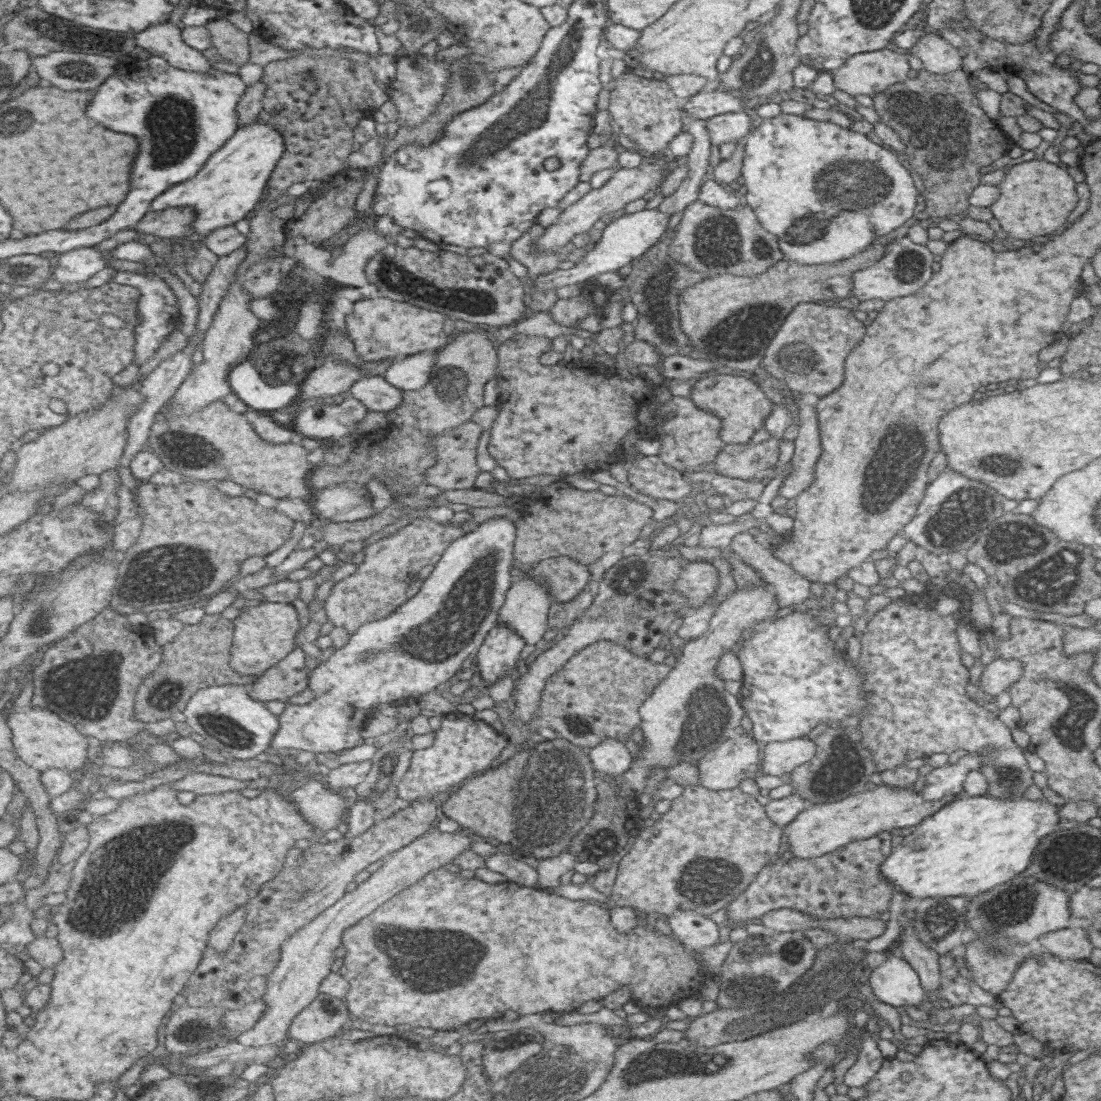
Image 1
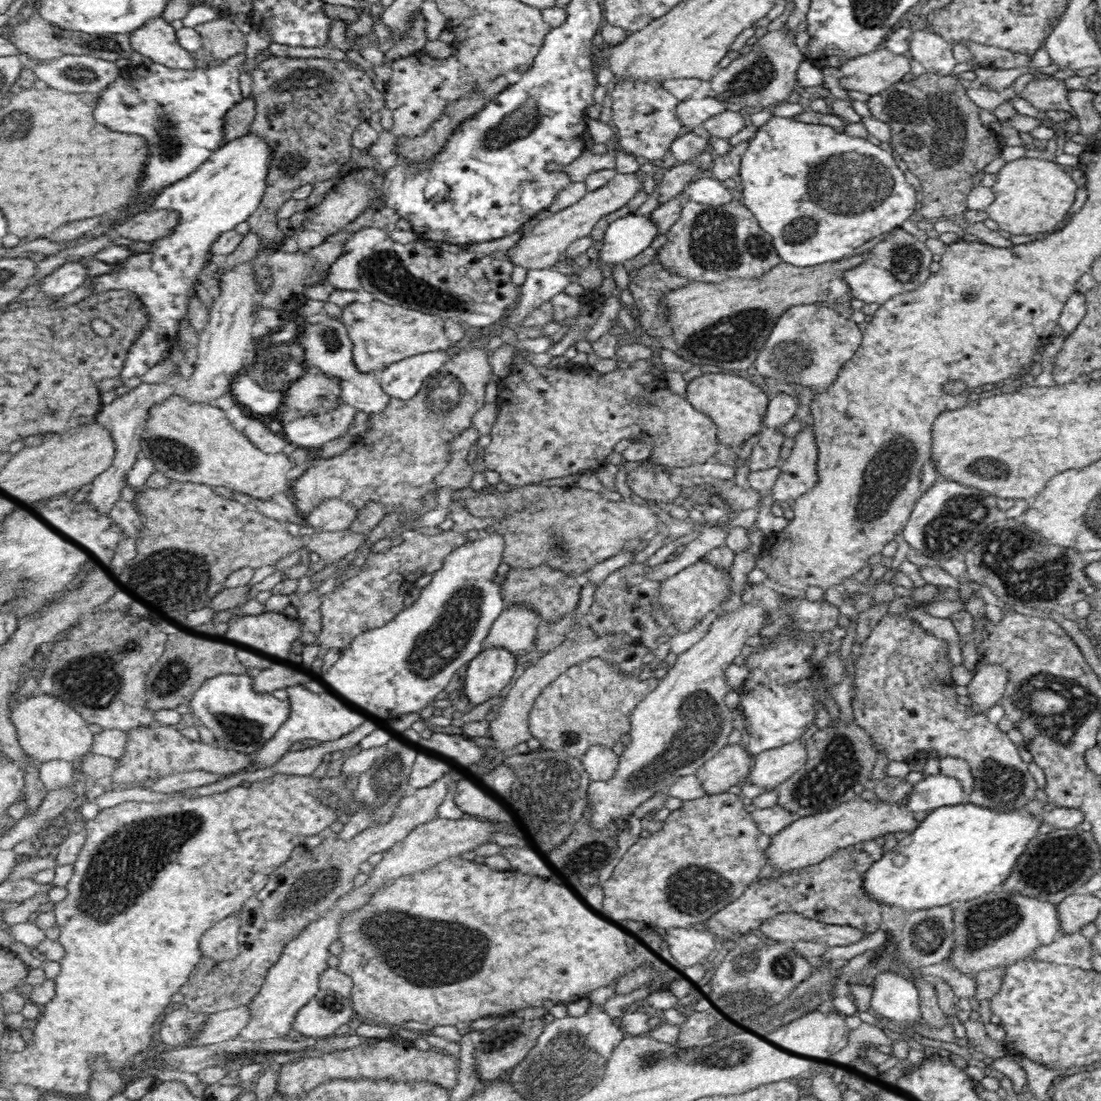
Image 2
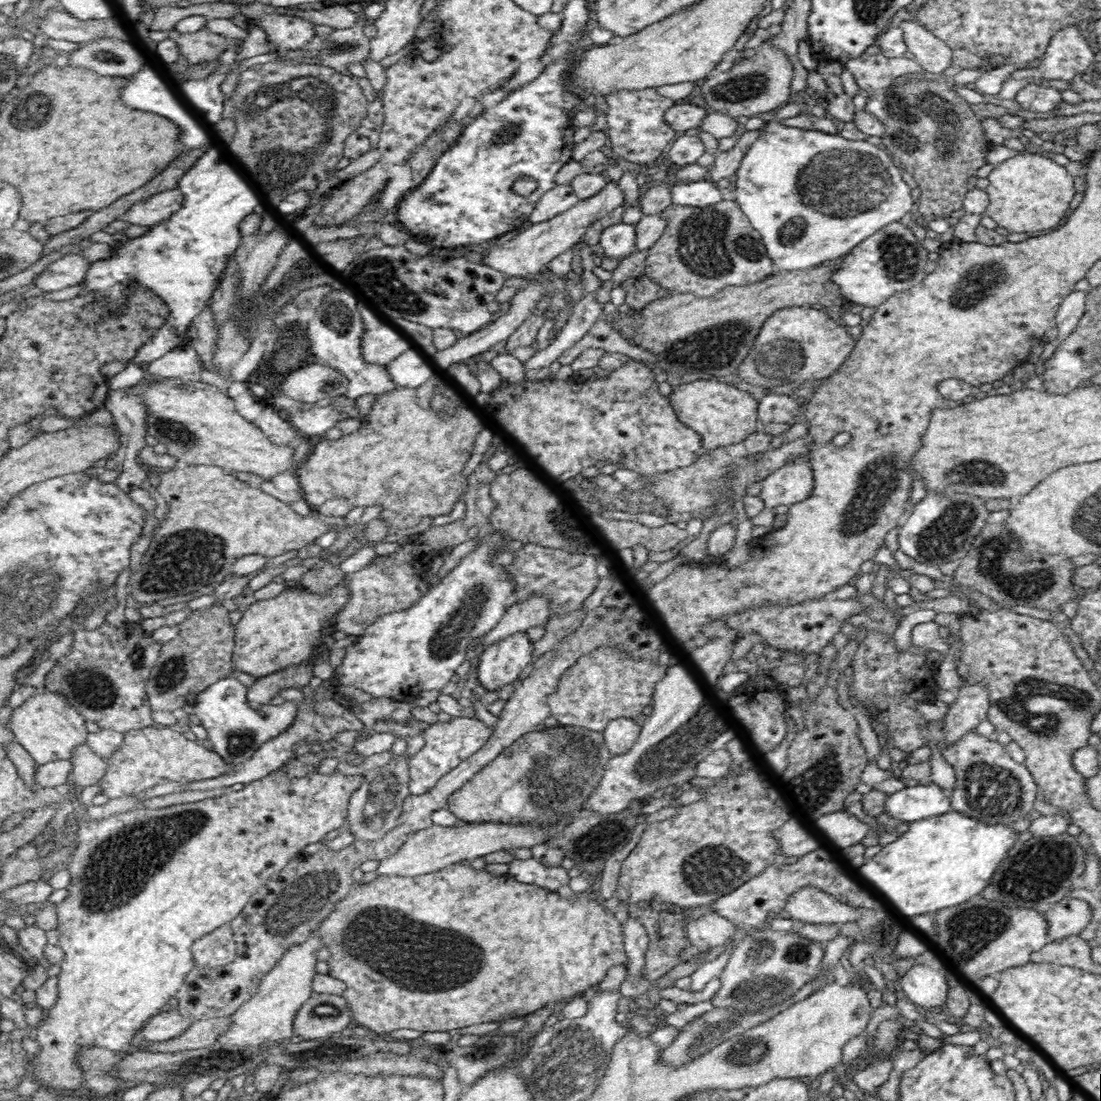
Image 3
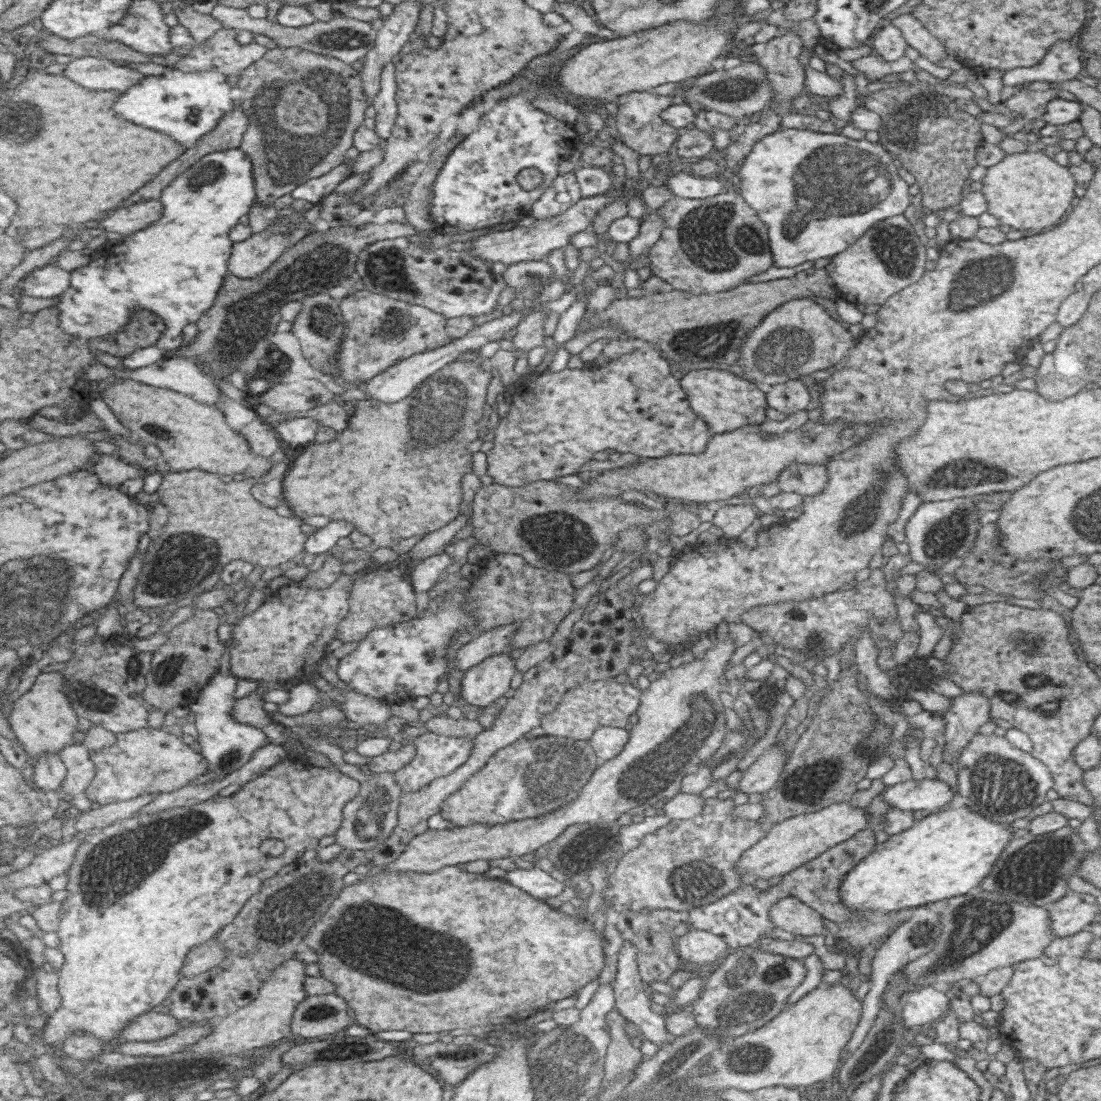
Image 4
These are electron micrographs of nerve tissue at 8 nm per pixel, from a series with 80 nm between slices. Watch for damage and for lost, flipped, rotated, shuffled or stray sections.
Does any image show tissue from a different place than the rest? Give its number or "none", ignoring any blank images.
none

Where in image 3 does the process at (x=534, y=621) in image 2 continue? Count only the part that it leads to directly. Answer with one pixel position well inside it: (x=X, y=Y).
(x=534, y=611)

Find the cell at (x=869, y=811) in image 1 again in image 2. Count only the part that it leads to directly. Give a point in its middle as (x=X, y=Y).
(x=806, y=841)

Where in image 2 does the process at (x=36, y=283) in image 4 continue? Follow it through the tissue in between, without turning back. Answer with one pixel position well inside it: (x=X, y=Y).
(x=67, y=279)

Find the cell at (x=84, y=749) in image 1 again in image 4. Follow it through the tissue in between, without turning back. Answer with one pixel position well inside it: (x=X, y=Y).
(x=44, y=720)

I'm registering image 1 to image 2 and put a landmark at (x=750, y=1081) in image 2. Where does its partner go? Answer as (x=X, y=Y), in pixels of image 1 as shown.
(x=745, y=1088)

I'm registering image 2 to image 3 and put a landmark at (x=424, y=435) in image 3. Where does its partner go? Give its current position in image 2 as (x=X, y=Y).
(x=408, y=450)

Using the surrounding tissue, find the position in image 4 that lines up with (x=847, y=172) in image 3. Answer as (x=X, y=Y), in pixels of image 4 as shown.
(x=849, y=170)

